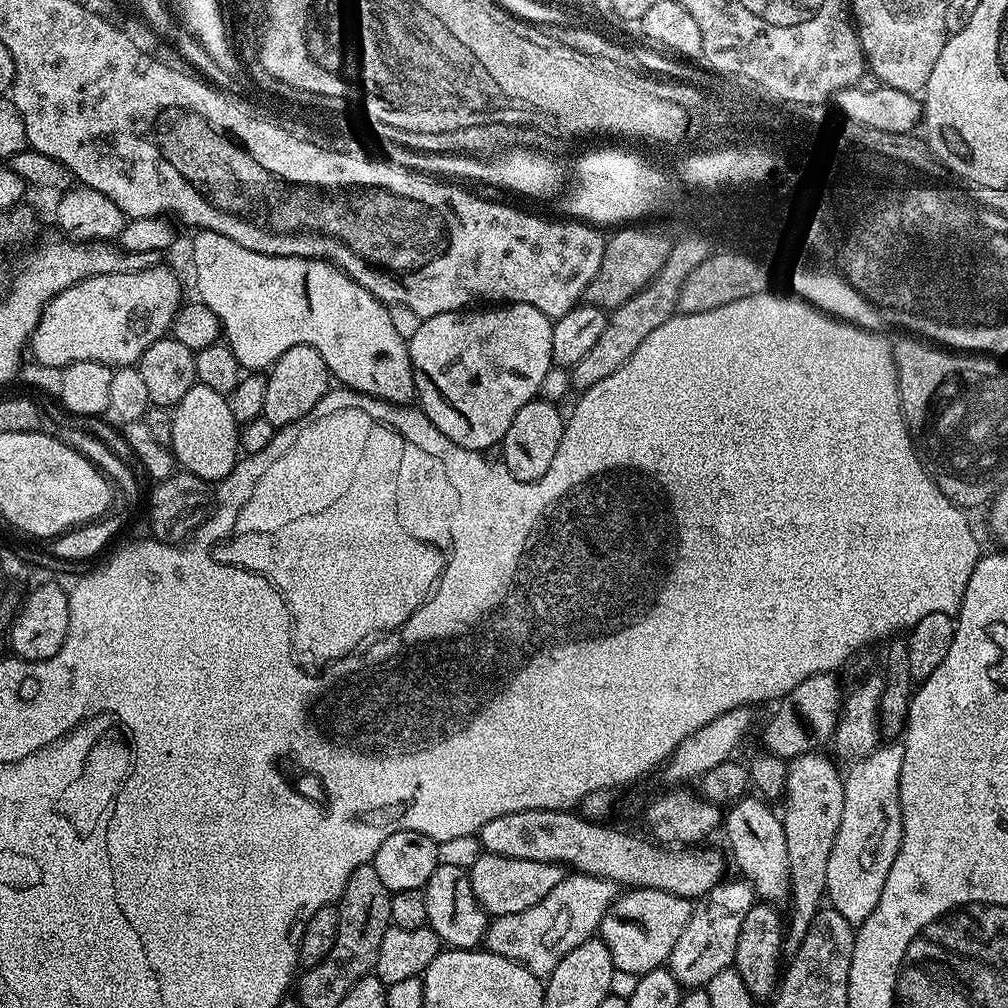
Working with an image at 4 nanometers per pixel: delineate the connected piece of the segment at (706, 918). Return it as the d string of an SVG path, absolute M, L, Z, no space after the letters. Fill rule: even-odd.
M742 878L724 880L716 884L692 911L682 938L674 942L674 950L668 955L667 969L681 986L688 990L703 989L722 970L733 967L734 950L746 913L756 903L752 885Z

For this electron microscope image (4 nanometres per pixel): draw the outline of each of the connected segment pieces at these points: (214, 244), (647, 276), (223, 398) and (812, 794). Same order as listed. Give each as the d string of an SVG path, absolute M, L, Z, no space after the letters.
M200 230L193 236L196 237L192 240L192 272L196 275L196 292L200 295L197 296L199 303L205 304L210 310L214 310L214 314L220 323L223 339L226 341L229 350L234 354L234 358L240 363L241 369L267 370L272 367L275 360L282 358L282 354L286 354L286 350L290 350L290 346L314 346L314 350L318 350L318 354L322 354L322 362L326 362L331 379L333 381L341 380L345 389L361 392L363 396L372 396L375 400L387 400L389 404L399 404L401 406L411 405L416 400L416 387L414 386L414 374L412 373L408 346L390 323L388 305L383 304L378 298L374 298L374 294L370 294L370 290L358 286L335 264L311 256L258 254L254 250L246 250L242 246L238 246L238 242L230 242L222 234L214 234L214 230Z
M624 226L607 237L600 273L590 282L586 293L589 305L603 310L617 308L634 298L634 294L642 291L662 270L668 257L669 241L664 241L656 232L647 232L640 227L644 226Z
M196 383L182 402L171 409L174 422L174 434L170 445L175 463L183 471L194 474L209 482L225 480L234 470L238 459L236 451L240 448L240 432L228 405L229 397L218 390L210 390L210 386Z
M823 751L807 752L787 761L788 773L782 797L782 819L786 830L786 858L790 858L790 890L788 900L792 909L786 912L786 931L784 933L783 951L795 954L798 946L806 938L810 930L810 922L814 922L816 913L822 907L826 896L826 866L830 862L830 850L834 850L834 838L838 834L838 826L842 822L842 802L844 801L844 781L839 772L826 757Z

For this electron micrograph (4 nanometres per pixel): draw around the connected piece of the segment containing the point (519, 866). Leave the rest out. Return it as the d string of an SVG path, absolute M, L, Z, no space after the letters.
M482 854L471 866L470 875L474 894L480 899L481 906L485 912L497 917L518 914L522 910L530 910L530 906L538 906L538 902L542 902L542 898L546 898L546 894L564 880L566 872L559 864Z

